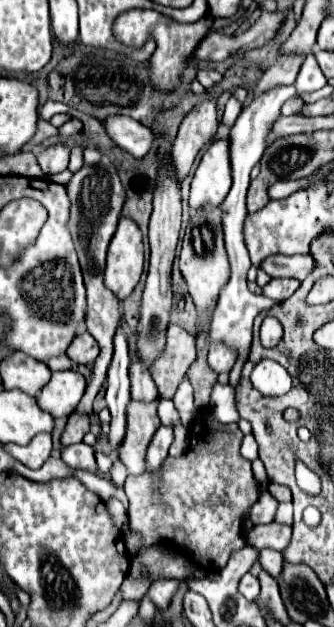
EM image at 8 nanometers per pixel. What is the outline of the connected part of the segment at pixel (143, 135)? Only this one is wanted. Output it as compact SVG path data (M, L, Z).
M108 115L102 121L108 137L124 151L128 151L134 157L144 157L152 145L152 131L138 123L132 117L124 117L124 115Z

